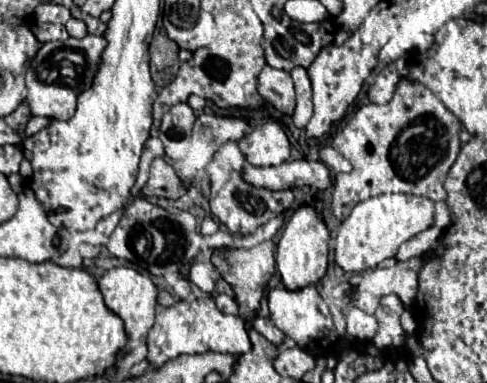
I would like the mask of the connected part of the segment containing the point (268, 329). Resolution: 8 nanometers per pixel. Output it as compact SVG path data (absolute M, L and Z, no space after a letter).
M255 318L253 320L253 328L261 334L261 336L265 336L269 342L273 342L275 346L279 346L281 344L281 340L283 340L283 332L269 320L269 318Z

